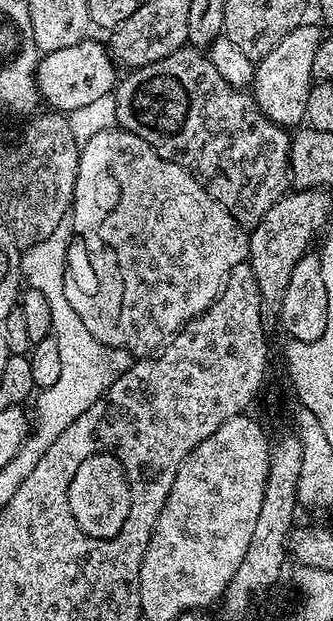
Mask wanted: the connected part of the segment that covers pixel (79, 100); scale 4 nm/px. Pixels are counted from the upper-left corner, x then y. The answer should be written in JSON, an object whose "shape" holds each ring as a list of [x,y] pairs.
{"shape":[[[93,39],[82,41],[79,45],[63,47],[60,51],[45,54],[38,62],[36,80],[41,100],[46,101],[51,110],[63,115],[76,111],[76,107],[85,107],[101,97],[109,97],[116,88],[120,73],[110,50]]]}

